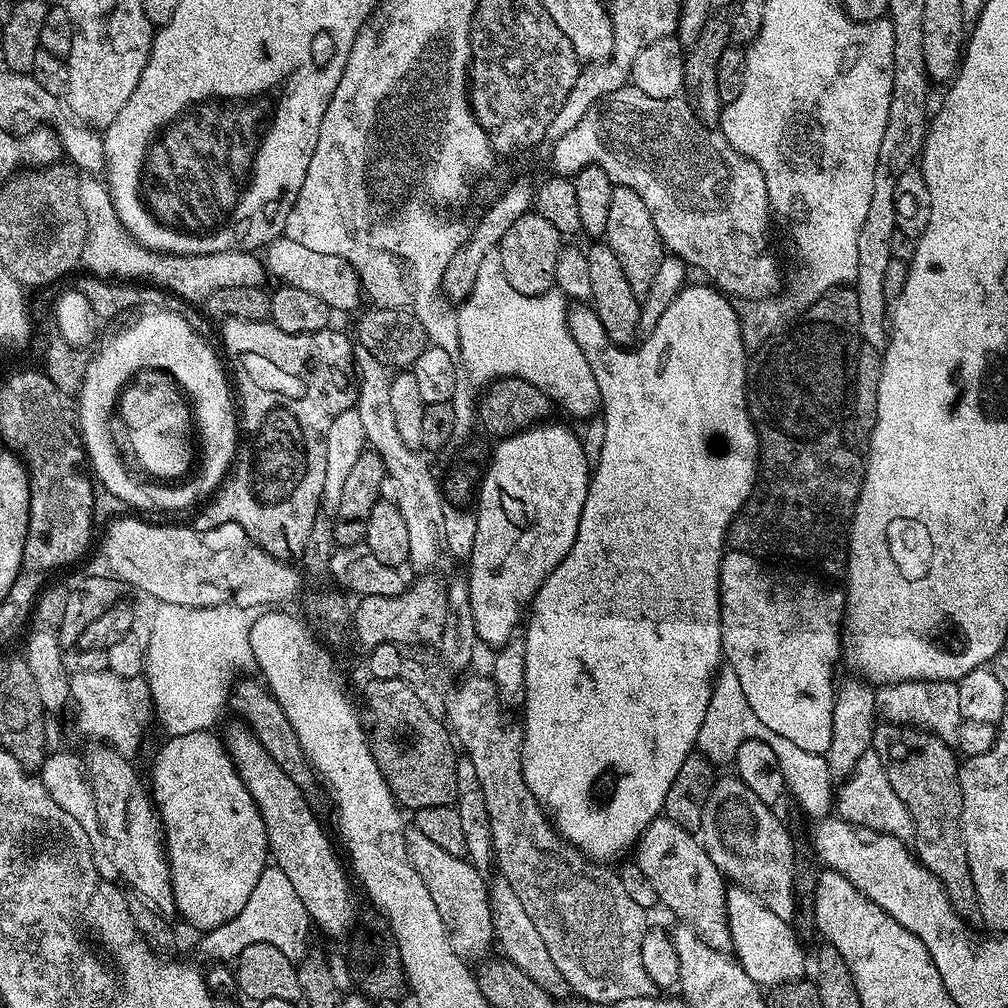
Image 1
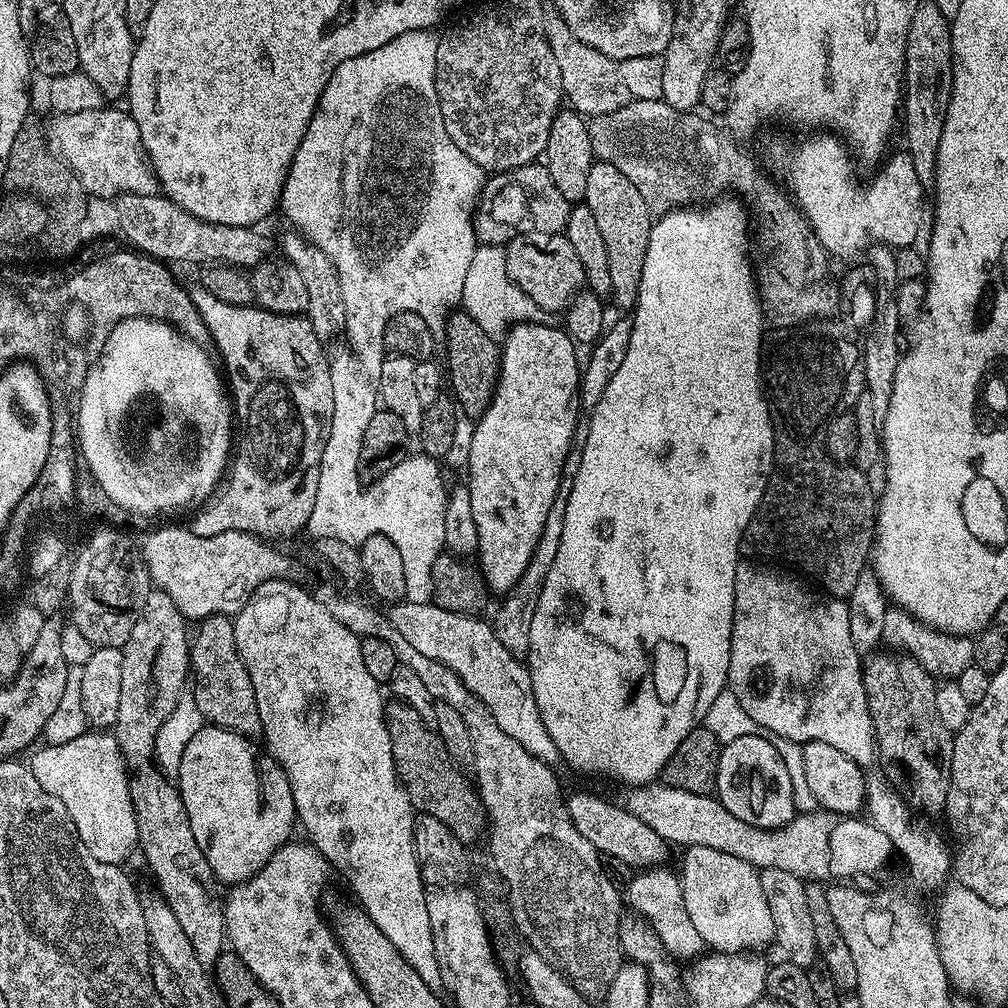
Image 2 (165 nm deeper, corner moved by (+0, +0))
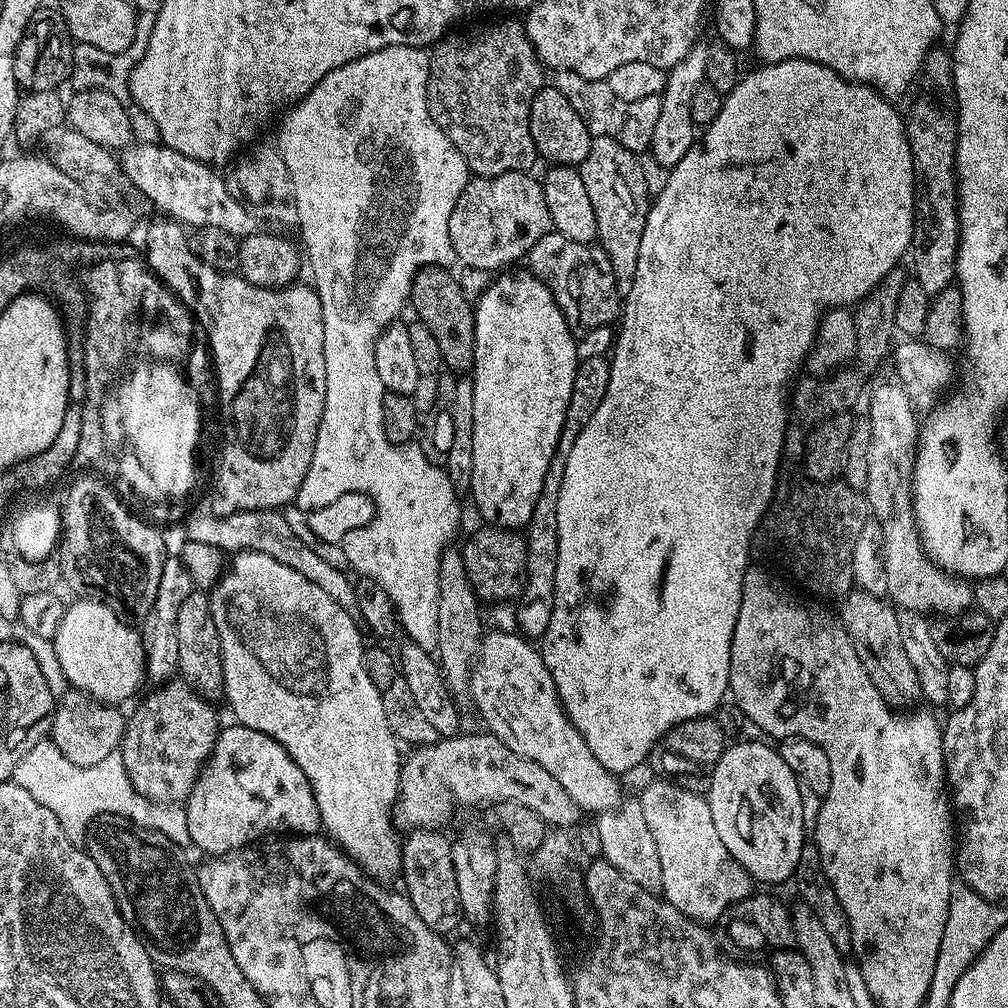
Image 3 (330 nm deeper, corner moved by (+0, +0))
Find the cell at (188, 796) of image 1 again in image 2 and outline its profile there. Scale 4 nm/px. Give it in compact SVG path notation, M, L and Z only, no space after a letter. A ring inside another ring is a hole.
M205 726L198 730L194 738L190 738L186 750L182 750L178 791L186 806L194 838L198 838L198 842L204 847L210 870L224 886L241 884L258 874L258 870L262 870L262 866L270 862L272 855L293 839L292 827L295 829L298 824L294 794L290 790L286 774L278 761L256 743L255 739L237 732Z

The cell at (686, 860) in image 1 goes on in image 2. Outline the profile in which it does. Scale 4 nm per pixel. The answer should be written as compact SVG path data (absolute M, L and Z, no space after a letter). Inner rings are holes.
M576 792L566 800L568 817L574 822L574 828L590 846L603 855L613 855L629 865L633 870L654 868L665 863L670 845L663 840L650 826L646 826L640 818L630 814L627 807L611 804L600 796L591 796L588 792Z

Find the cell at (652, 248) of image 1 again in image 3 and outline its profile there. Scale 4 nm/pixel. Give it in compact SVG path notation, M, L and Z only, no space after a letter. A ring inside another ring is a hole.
M597 136L590 146L590 154L578 166L582 174L582 183L586 185L586 194L590 194L590 202L594 206L594 218L598 218L596 240L598 246L610 258L610 270L614 270L614 282L622 294L630 290L634 282L634 274L638 270L638 249L642 247L642 230L646 230L646 218L650 207L648 196L648 176L640 165L641 157L637 153L626 150L622 142L614 142L614 138Z

